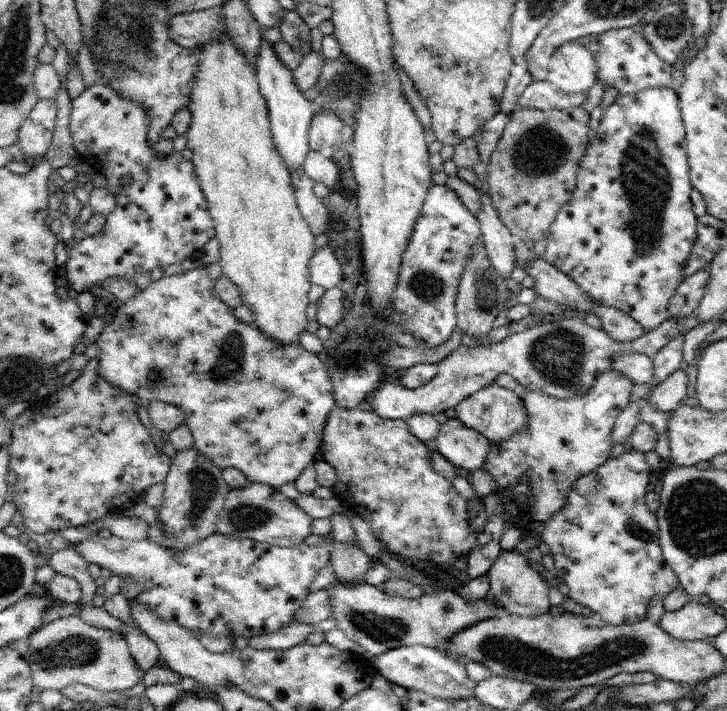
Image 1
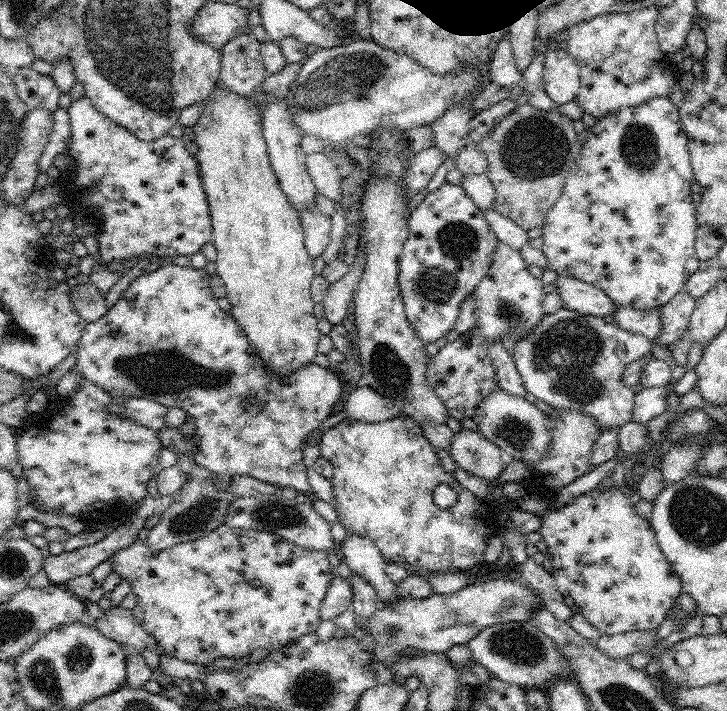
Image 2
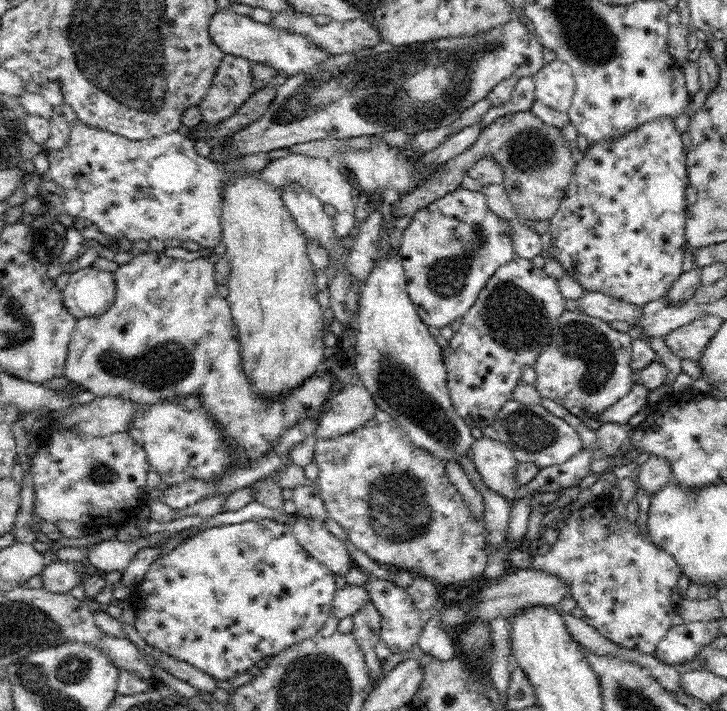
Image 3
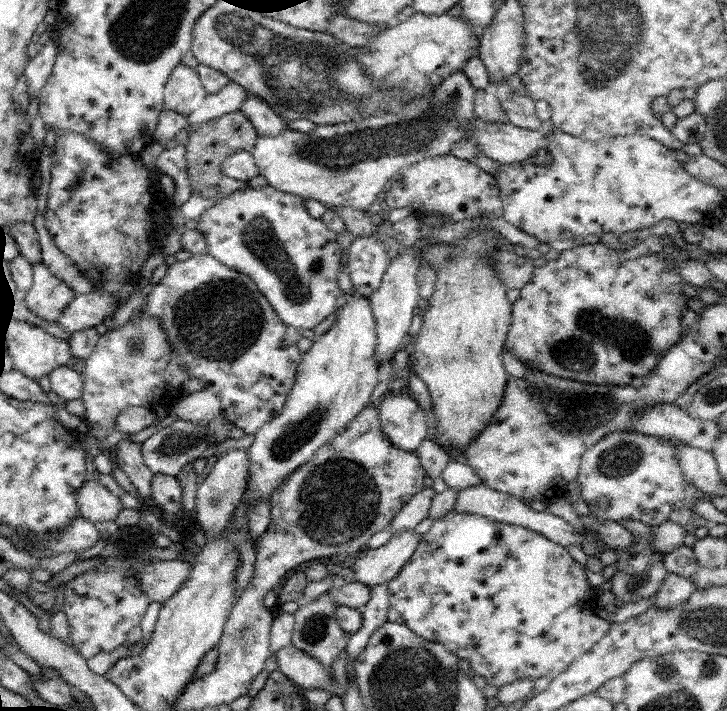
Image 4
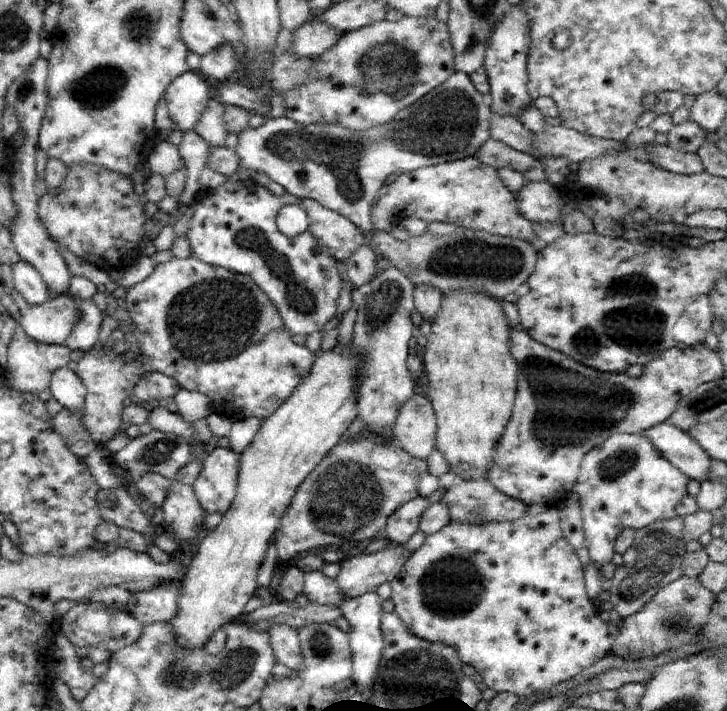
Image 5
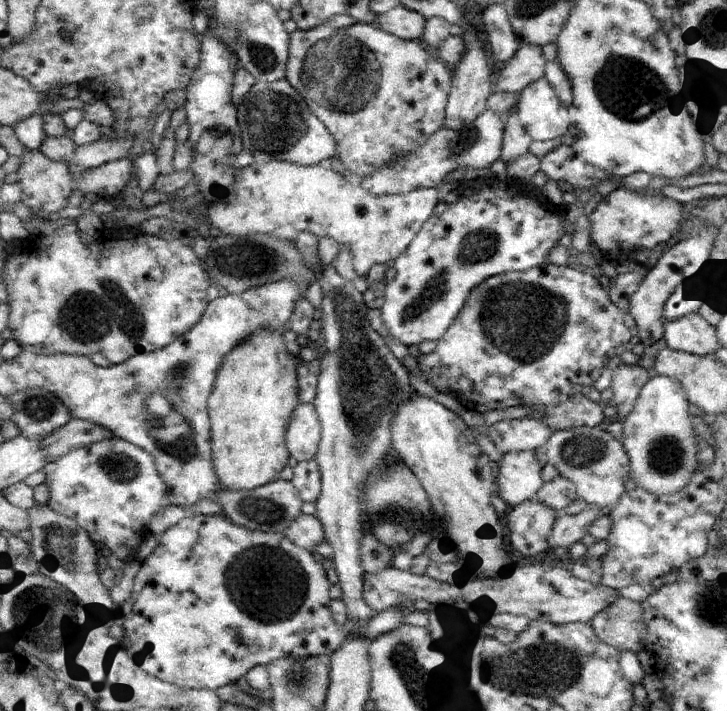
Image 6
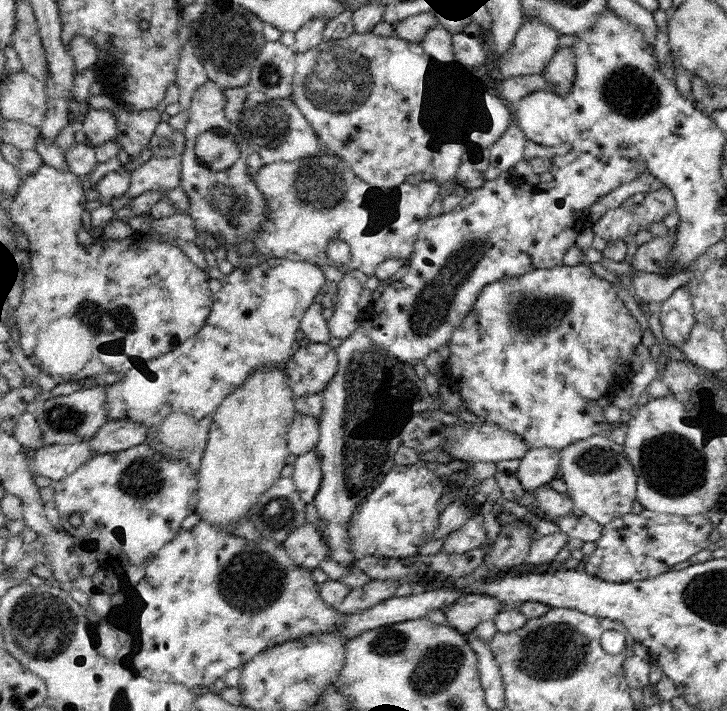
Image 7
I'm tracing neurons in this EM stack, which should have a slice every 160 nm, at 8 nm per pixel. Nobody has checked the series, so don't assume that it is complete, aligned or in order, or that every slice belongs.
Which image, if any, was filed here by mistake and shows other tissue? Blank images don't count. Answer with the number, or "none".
none

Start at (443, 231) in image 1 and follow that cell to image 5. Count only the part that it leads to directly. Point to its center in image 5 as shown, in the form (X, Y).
(233, 227)

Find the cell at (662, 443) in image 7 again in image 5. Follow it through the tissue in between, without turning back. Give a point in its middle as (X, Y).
(65, 387)

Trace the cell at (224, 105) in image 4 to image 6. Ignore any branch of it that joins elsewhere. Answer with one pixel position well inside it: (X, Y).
(517, 141)

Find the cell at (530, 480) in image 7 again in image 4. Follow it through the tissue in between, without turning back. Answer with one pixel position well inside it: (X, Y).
(214, 499)

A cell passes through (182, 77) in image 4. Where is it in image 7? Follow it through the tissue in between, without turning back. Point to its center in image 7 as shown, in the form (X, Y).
(547, 118)

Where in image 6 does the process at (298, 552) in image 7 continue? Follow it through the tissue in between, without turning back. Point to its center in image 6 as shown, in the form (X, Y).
(308, 532)

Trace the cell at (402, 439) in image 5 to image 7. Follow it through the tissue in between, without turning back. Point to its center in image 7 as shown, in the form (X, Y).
(305, 433)

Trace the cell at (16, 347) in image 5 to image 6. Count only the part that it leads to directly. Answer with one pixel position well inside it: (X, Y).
(708, 384)

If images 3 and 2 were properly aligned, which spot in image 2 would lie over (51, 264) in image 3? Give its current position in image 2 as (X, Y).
(39, 268)

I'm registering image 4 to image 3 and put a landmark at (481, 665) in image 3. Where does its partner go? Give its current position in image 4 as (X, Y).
(235, 662)

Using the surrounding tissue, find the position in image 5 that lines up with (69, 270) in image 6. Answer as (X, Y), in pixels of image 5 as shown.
(657, 270)

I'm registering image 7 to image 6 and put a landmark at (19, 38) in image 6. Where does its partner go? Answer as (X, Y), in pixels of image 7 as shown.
(22, 36)

